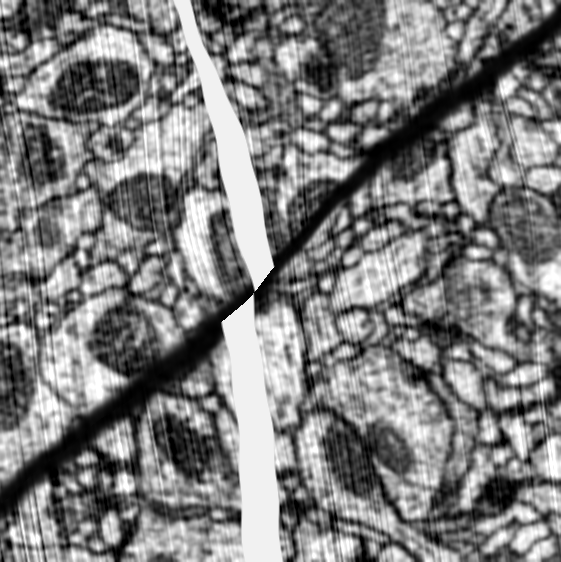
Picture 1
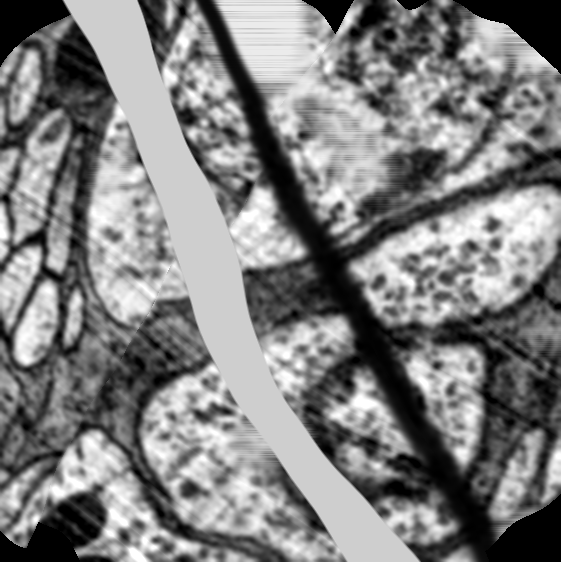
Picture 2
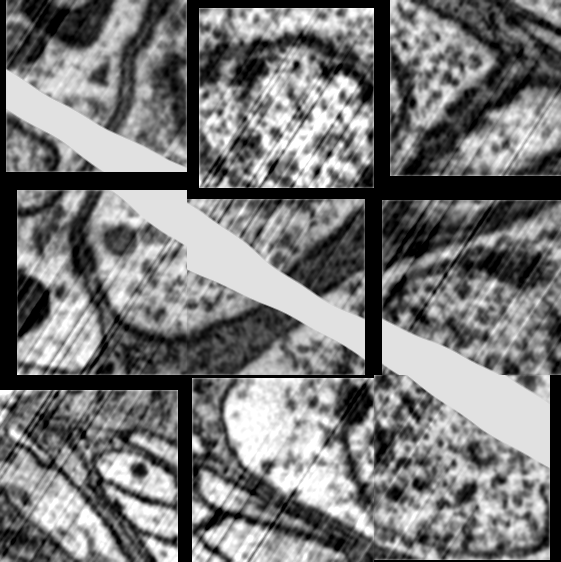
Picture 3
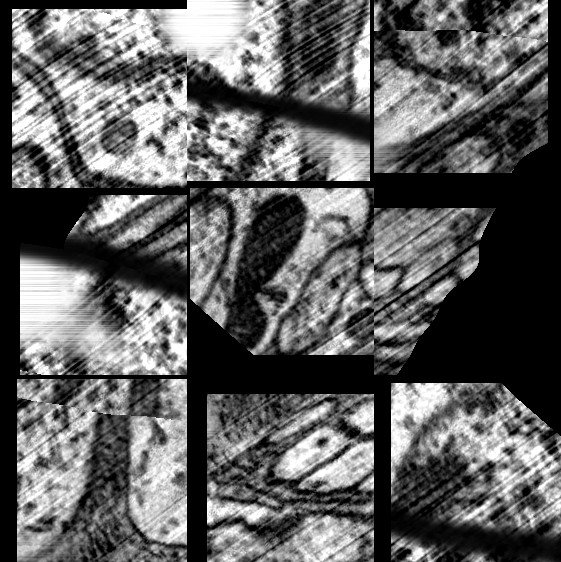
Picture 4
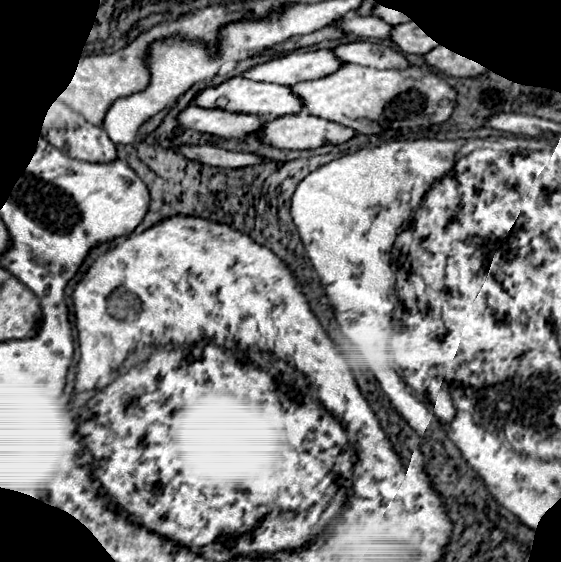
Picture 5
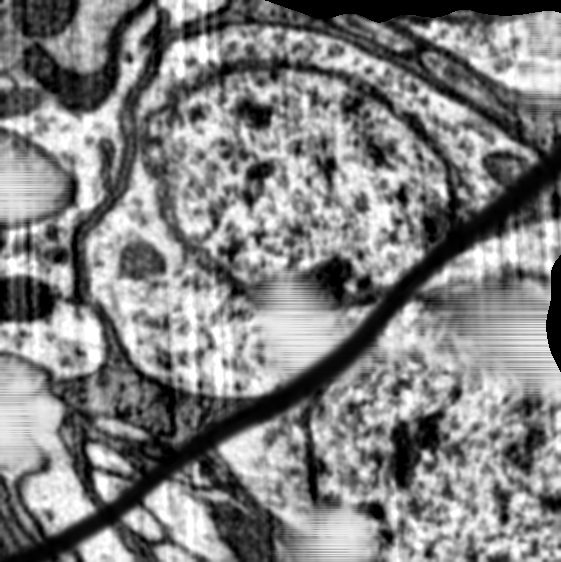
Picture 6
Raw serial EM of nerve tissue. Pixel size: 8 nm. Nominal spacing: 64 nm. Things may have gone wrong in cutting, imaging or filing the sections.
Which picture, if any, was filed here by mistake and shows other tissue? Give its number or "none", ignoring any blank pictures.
1

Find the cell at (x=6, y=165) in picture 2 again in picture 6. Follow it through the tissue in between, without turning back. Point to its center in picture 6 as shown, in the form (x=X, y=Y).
(x=170, y=557)

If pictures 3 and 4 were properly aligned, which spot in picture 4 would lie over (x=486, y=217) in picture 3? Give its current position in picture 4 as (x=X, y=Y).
(x=345, y=88)

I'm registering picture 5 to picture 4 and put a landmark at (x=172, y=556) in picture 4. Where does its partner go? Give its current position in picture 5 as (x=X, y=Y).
(x=312, y=160)

